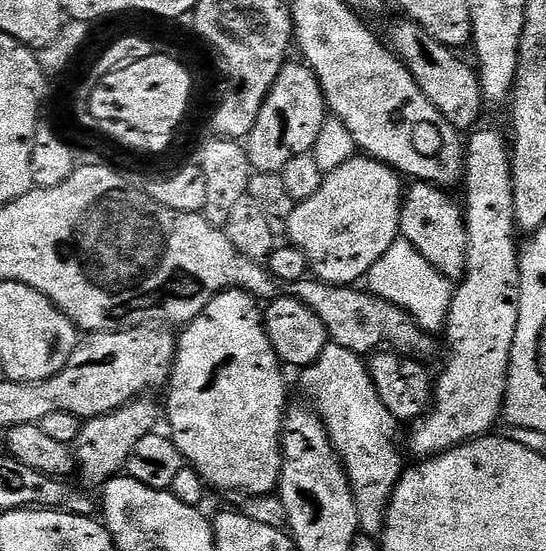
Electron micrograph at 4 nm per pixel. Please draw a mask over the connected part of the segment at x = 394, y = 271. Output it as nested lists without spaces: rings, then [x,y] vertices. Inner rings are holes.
[[[400,237],[365,277],[366,291],[408,315],[424,333],[435,336],[446,329],[453,300],[452,283],[443,277],[410,241]]]

